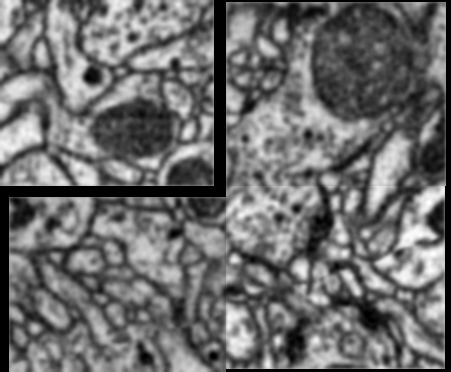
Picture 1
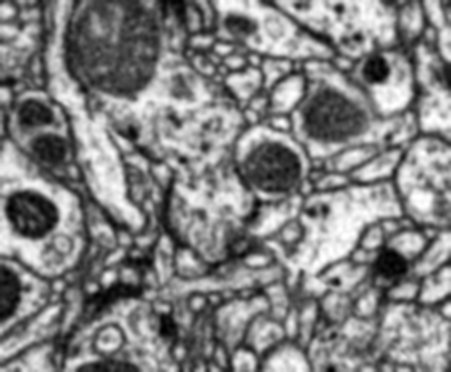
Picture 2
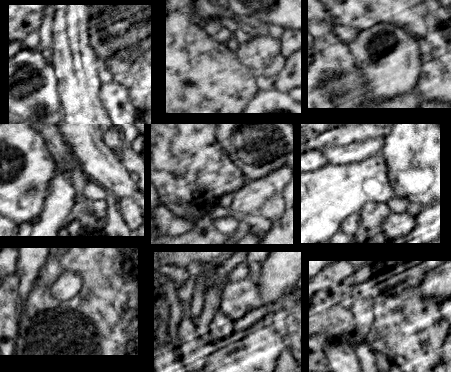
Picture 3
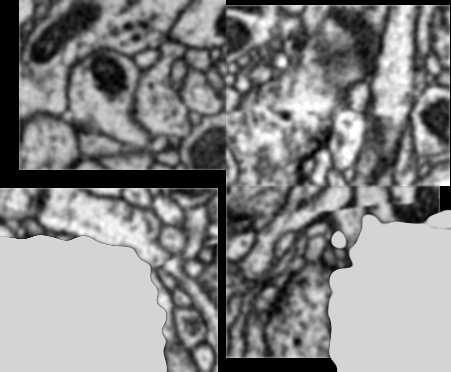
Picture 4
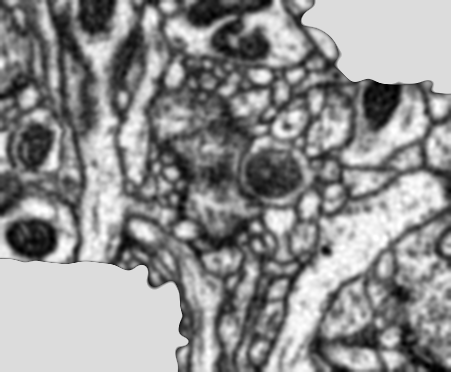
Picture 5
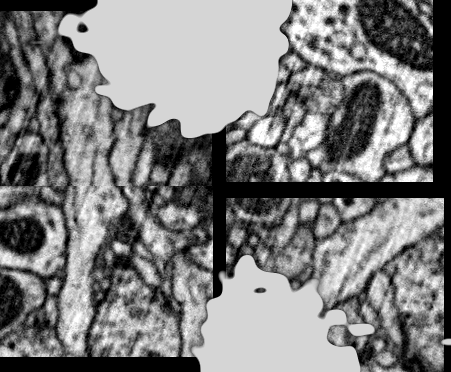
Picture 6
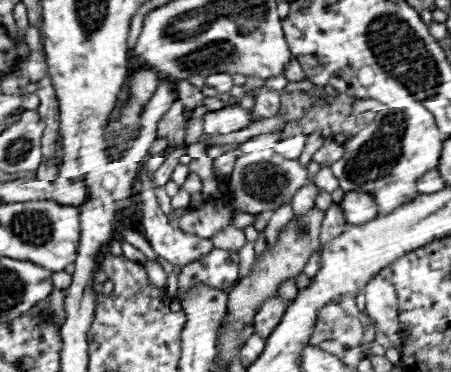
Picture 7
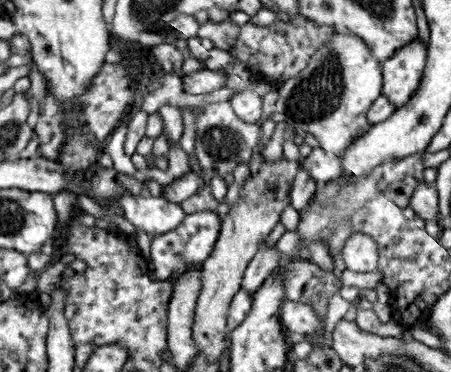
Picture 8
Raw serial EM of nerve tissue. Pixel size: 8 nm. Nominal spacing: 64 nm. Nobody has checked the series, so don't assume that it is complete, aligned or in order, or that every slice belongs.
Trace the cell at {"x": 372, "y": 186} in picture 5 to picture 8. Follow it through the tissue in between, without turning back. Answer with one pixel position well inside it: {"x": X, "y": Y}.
{"x": 323, "y": 165}

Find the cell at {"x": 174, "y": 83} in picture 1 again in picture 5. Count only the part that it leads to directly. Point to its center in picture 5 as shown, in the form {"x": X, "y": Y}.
{"x": 293, "y": 120}

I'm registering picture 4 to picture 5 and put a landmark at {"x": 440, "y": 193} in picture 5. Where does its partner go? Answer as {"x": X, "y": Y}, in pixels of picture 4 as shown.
{"x": 35, "y": 202}

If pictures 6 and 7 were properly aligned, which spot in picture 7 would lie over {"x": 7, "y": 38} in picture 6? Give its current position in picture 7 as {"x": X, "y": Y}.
{"x": 16, "y": 11}

